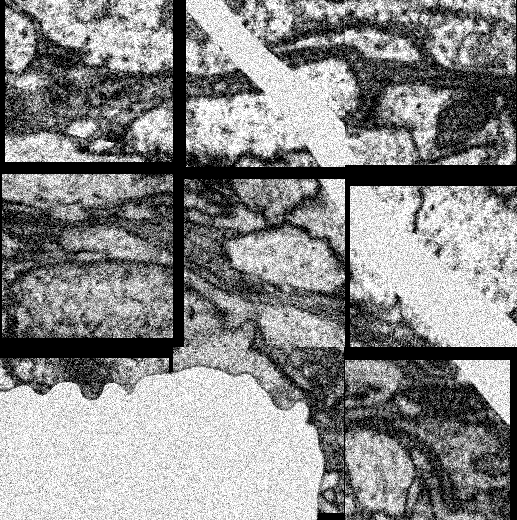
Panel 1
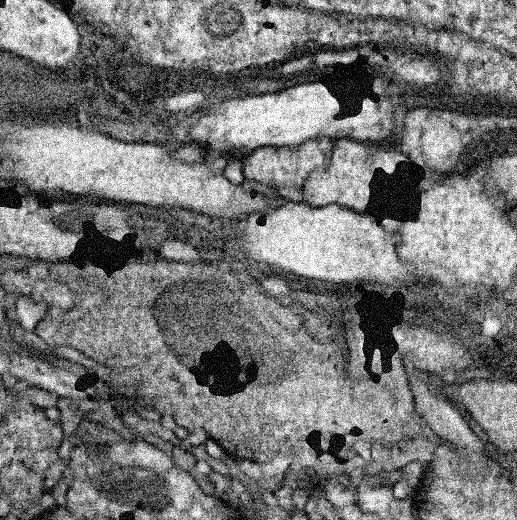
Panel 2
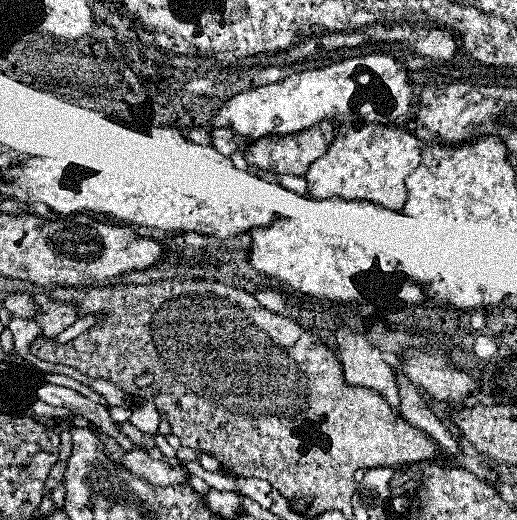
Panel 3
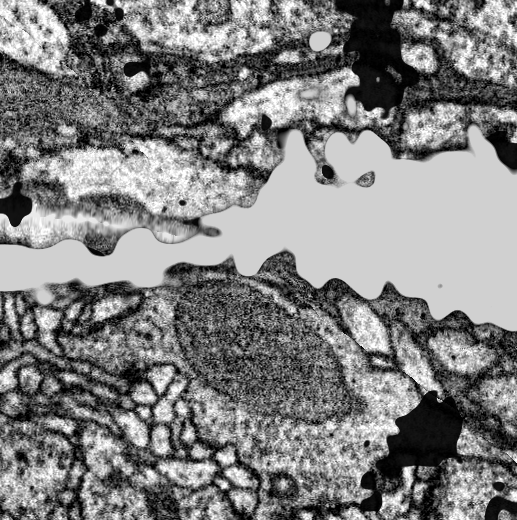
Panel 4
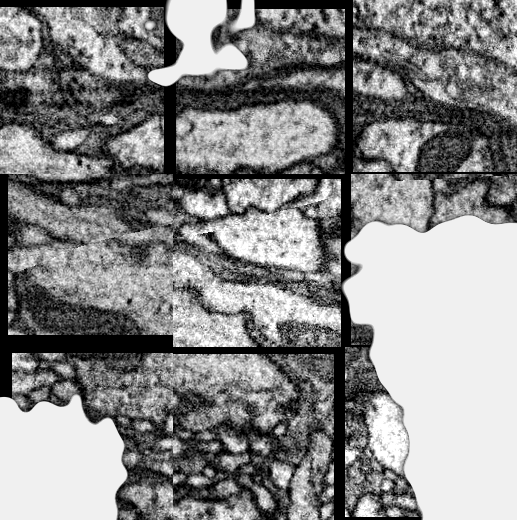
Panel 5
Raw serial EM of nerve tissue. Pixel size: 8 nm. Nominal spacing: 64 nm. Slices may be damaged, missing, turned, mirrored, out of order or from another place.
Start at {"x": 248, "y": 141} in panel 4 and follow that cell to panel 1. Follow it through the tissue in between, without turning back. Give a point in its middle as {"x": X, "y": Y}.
{"x": 275, "y": 194}

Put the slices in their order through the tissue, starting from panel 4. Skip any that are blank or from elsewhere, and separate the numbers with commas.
4, 3, 2, 1, 5

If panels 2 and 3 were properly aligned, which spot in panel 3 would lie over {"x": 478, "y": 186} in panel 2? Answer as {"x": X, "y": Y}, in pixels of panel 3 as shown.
{"x": 487, "y": 159}

